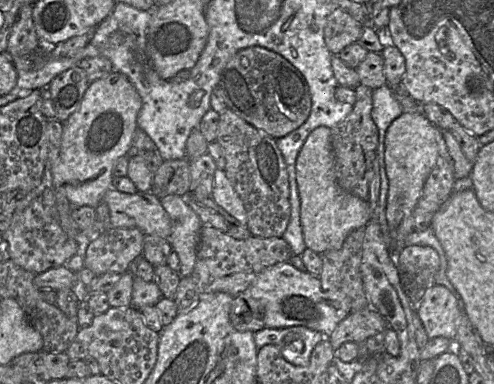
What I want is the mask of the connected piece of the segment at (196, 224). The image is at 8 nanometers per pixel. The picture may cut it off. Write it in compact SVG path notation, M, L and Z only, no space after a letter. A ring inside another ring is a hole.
M168 195L160 200L171 219L169 242L180 260L179 274L190 276L197 259L203 223L182 196Z

